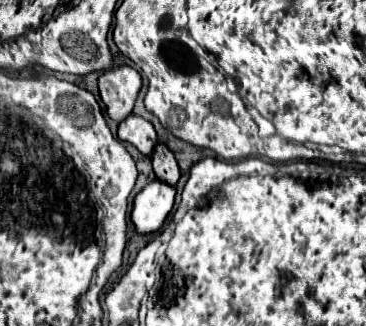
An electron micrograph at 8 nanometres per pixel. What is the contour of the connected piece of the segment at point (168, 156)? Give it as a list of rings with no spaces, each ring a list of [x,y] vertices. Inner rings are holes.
[[[159,143],[155,147],[155,153],[153,153],[151,159],[153,159],[155,179],[173,187],[179,181],[179,167],[177,167],[177,161],[175,161],[173,153],[163,143]]]

